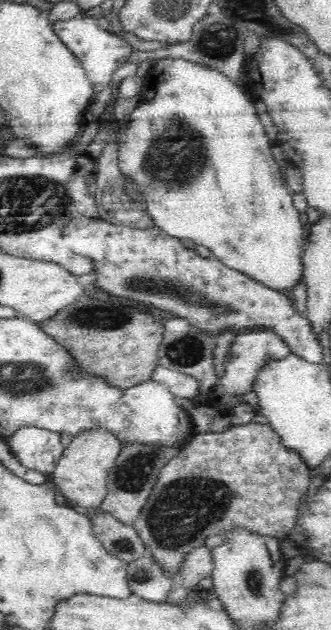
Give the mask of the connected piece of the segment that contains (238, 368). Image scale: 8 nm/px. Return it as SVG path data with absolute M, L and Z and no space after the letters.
M256 329L253 331L245 331L242 335L235 336L229 347L227 361L224 363L223 377L218 378L216 384L212 387L212 392L208 395L208 400L201 402L208 402L208 405L211 405L213 409L217 407L217 411L221 411L221 413L231 413L235 407L239 407L239 405L245 403L243 397L245 397L247 393L254 391L253 385L261 369L267 367L269 362L277 362L285 359L289 354L290 350L282 343L282 339L274 335L270 330Z

